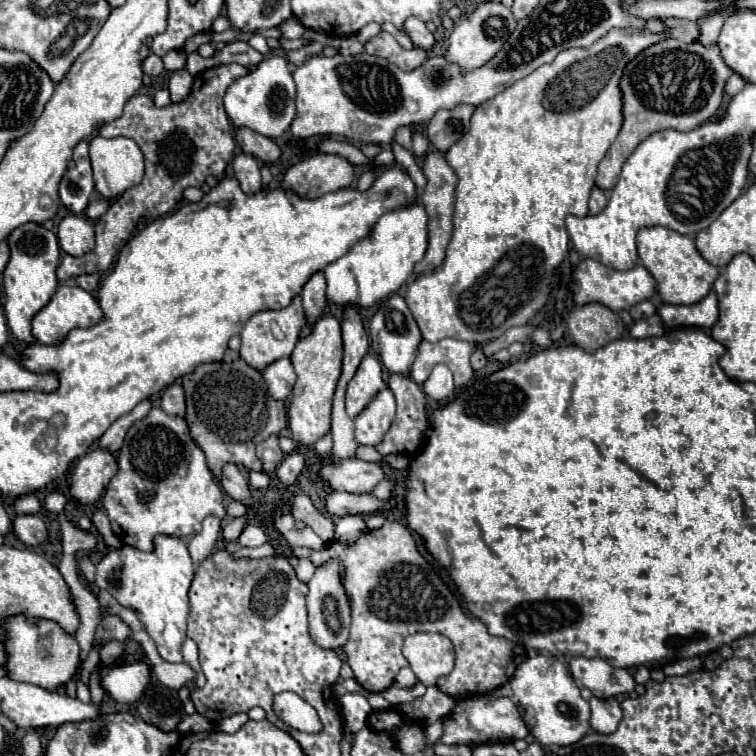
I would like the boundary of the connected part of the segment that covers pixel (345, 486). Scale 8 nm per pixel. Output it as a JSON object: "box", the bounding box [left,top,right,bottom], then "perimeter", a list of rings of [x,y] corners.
{"box":[321,459,385,493],"perimeter":[[[343,459],[339,463],[325,463],[321,479],[327,481],[335,491],[347,493],[371,493],[379,481],[385,479],[385,469],[379,463],[361,459]]]}

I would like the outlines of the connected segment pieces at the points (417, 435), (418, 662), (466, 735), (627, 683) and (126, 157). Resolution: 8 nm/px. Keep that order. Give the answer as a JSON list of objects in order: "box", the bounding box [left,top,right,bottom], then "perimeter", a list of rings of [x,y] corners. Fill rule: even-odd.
[{"box":[375,375,429,455],"perimeter":[[[391,375],[387,387],[393,391],[397,401],[397,415],[393,419],[391,429],[387,431],[383,443],[375,449],[383,455],[403,453],[415,455],[423,443],[423,433],[429,429],[425,393],[407,377]]]},{"box":[403,633,455,685],"perimeter":[[[415,633],[403,643],[403,655],[409,661],[415,677],[425,685],[435,685],[443,675],[449,675],[455,665],[453,643],[441,633]]]},{"box":[441,695,529,745],"perimeter":[[[479,695],[471,699],[457,701],[451,715],[445,717],[445,733],[441,743],[447,745],[483,745],[483,743],[511,743],[515,739],[525,739],[529,735],[527,725],[521,719],[517,705],[509,697]]]},{"box":[569,657,635,699],"perimeter":[[[571,657],[569,669],[577,687],[587,687],[599,699],[625,695],[635,689],[635,679],[627,669],[615,669],[599,657]]]},{"box":[89,137,143,201],"perimeter":[[[93,137],[89,141],[89,155],[91,155],[91,165],[93,165],[95,191],[101,193],[109,201],[117,199],[125,189],[139,185],[143,179],[143,153],[139,151],[139,147],[133,139],[127,139],[127,137],[115,137],[115,139]]]}]

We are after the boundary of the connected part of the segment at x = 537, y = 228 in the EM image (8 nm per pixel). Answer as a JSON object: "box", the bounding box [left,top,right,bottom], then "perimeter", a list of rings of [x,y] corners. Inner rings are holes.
{"box":[405,19,699,343],"perimeter":[[[665,19],[665,25],[669,27],[669,33],[639,33],[639,31],[623,31],[627,33],[629,45],[591,45],[589,49],[567,49],[561,51],[553,63],[549,65],[541,65],[539,69],[535,69],[531,75],[523,77],[521,81],[517,81],[515,85],[507,87],[503,93],[499,93],[497,97],[481,103],[477,107],[477,111],[471,117],[471,129],[469,133],[457,141],[447,153],[445,159],[447,163],[455,169],[459,183],[457,183],[457,201],[455,201],[455,213],[453,213],[453,233],[451,233],[451,241],[447,245],[447,255],[441,266],[436,270],[419,275],[405,293],[405,301],[423,333],[423,339],[437,343],[439,339],[445,337],[453,337],[453,339],[463,339],[463,341],[477,341],[477,343],[489,343],[493,339],[497,339],[499,335],[503,335],[507,329],[517,327],[517,325],[525,325],[529,319],[533,319],[549,301],[551,295],[551,283],[553,283],[553,273],[557,271],[557,267],[561,265],[561,261],[565,259],[567,251],[569,251],[569,235],[565,229],[565,217],[567,215],[575,215],[575,217],[585,217],[587,215],[587,201],[589,201],[589,193],[595,185],[595,175],[597,175],[597,165],[599,161],[605,157],[607,149],[611,147],[611,143],[615,141],[621,123],[623,123],[623,115],[621,115],[621,91],[619,91],[619,77],[623,73],[623,67],[635,59],[645,47],[659,43],[667,37],[675,37],[679,41],[685,43],[693,43],[699,35],[699,27],[695,21],[687,21],[687,19]]]}

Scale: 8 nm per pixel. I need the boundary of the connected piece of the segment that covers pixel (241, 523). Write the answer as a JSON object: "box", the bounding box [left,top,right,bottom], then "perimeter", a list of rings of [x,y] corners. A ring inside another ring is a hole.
{"box":[223,517,247,541],"perimeter":[[[237,517],[237,519],[233,519],[231,523],[227,523],[227,525],[223,527],[223,537],[225,537],[225,541],[237,541],[237,537],[241,535],[241,531],[243,531],[245,525],[247,525],[247,517]]]}

